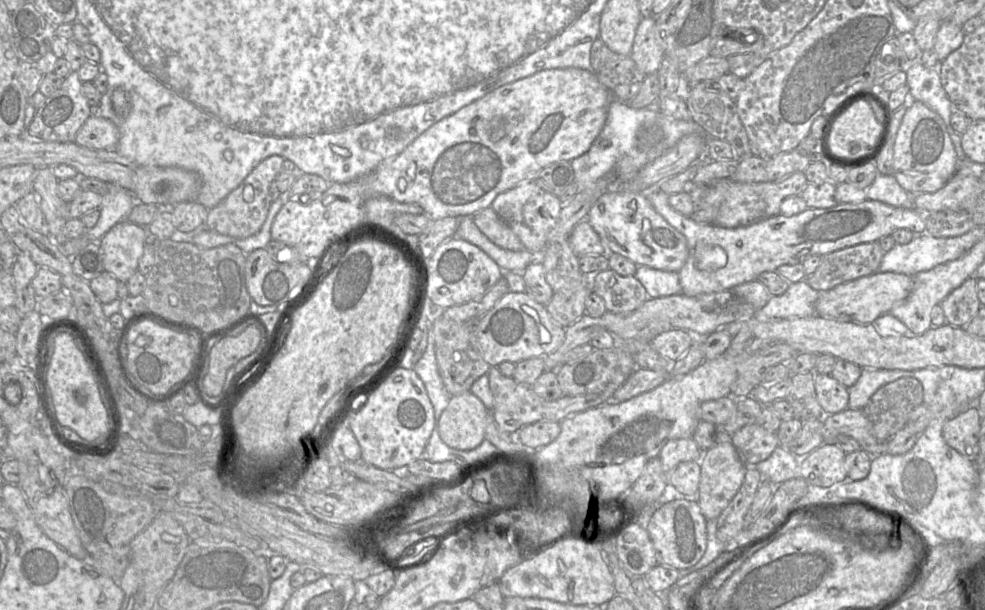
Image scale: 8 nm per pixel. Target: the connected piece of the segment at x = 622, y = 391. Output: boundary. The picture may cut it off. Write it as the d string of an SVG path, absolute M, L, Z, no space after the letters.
M635 368L625 382L613 393L610 401L623 402L629 400L637 395L655 389L668 378L669 375L665 371Z

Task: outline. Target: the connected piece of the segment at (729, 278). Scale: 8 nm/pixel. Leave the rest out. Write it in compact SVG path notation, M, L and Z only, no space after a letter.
M657 188L644 194L655 211L686 237L689 255L678 274L681 292L689 297L731 290L736 285L757 280L763 272L776 271L782 265L802 264L806 258L813 255L823 256L858 244L877 242L880 238L891 235L899 229L910 230L916 235L925 233L926 228L924 214L916 208L893 207L868 199L861 203L838 204L831 208L808 208L789 217L778 214L748 226L724 228L709 223L699 223L691 217L682 215L669 205L669 195Z

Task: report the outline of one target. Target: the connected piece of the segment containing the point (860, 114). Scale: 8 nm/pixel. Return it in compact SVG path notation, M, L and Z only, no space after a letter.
M861 100L832 122L824 141L826 152L840 159L862 156L871 151L880 132L880 123L870 105Z

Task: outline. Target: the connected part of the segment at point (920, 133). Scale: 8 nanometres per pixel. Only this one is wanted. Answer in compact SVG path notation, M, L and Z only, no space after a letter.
M914 101L896 134L892 176L903 189L916 195L938 191L957 170L958 157L944 120L924 103Z

